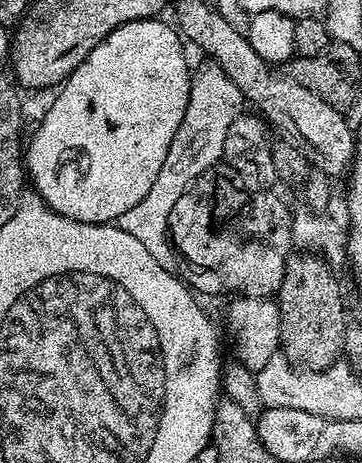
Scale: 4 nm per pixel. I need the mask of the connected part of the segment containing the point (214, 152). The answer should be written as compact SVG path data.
M209 64L200 70L195 69L191 75L188 106L184 117L176 130L172 143L168 146L168 154L164 156L163 166L155 183L148 188L148 193L117 221L122 231L136 237L144 246L156 264L165 271L177 269L177 254L169 239L169 221L172 205L180 200L180 196L208 168L217 165L222 159L224 140L227 139L228 128L246 108L246 101L236 84L228 78L217 64Z

